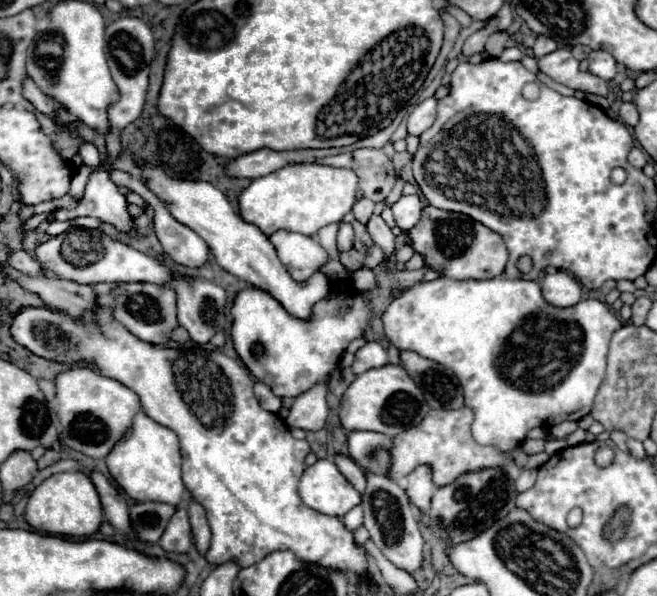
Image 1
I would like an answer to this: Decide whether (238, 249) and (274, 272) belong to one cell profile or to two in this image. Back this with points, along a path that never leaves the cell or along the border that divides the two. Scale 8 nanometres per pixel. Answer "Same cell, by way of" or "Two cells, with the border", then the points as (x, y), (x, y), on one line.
Same cell, by way of (253, 261)

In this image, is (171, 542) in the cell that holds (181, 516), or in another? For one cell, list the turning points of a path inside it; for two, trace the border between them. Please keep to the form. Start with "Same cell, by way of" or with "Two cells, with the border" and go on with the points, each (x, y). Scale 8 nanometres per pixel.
Same cell, by way of (177, 529)

